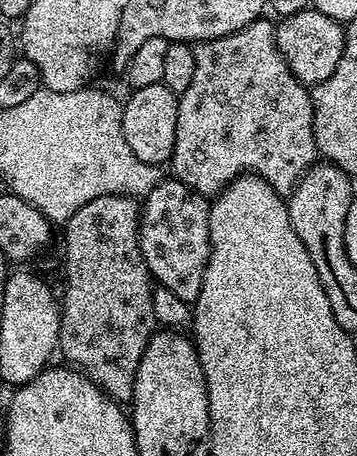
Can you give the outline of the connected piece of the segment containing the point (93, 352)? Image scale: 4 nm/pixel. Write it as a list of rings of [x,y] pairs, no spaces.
[[[106,195],[83,203],[63,225],[65,294],[59,297],[59,353],[118,403],[132,402],[135,371],[155,332],[155,285],[141,254],[138,220],[139,205],[132,196]]]

